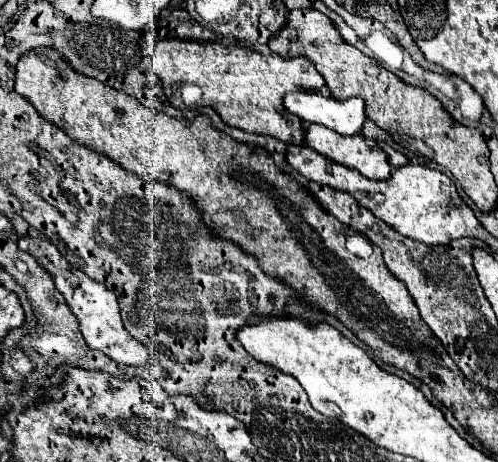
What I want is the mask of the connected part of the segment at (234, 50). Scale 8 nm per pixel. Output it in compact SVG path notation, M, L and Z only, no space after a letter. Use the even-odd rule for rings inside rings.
M159 41L153 51L153 69L159 75L165 95L167 99L171 99L173 107L181 104L177 101L183 101L182 107L188 109L211 107L231 127L243 129L247 133L271 135L283 143L293 145L303 143L303 125L299 117L285 113L281 105L283 93L295 89L319 91L325 85L315 65L305 57L283 59L275 53L261 55L259 51L243 45L223 45L215 41ZM179 93L180 97L177 97Z

